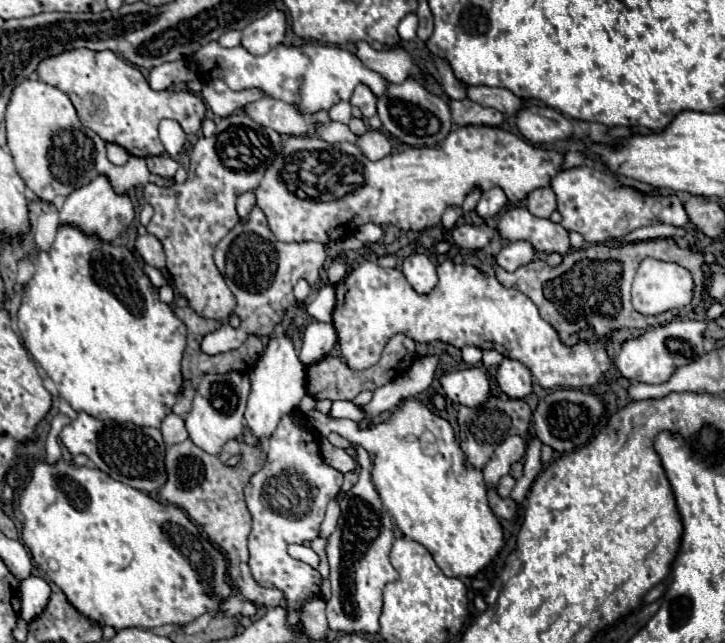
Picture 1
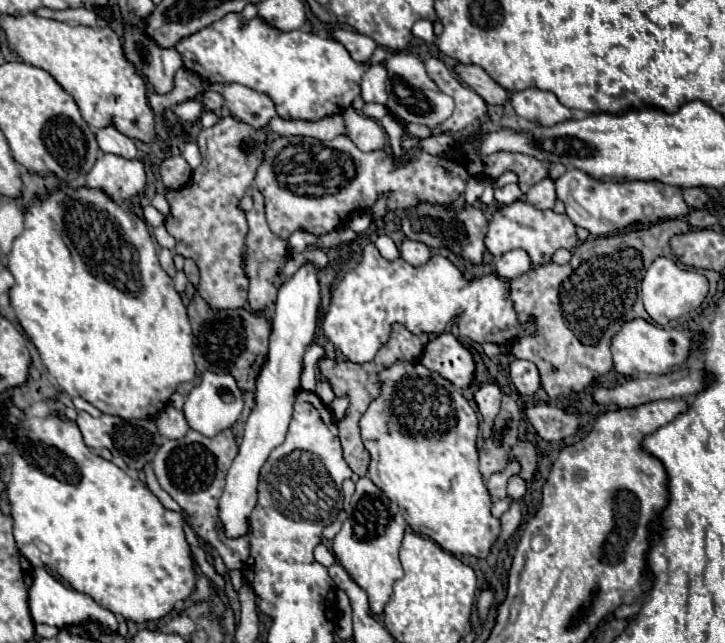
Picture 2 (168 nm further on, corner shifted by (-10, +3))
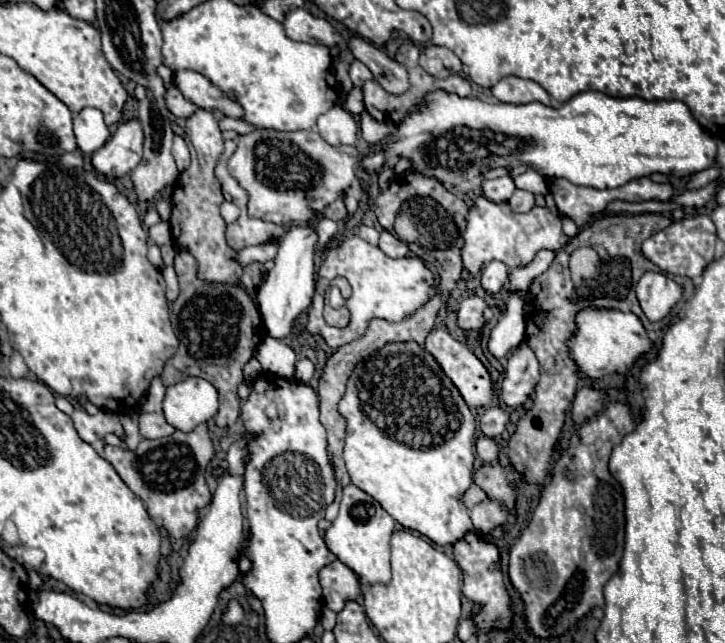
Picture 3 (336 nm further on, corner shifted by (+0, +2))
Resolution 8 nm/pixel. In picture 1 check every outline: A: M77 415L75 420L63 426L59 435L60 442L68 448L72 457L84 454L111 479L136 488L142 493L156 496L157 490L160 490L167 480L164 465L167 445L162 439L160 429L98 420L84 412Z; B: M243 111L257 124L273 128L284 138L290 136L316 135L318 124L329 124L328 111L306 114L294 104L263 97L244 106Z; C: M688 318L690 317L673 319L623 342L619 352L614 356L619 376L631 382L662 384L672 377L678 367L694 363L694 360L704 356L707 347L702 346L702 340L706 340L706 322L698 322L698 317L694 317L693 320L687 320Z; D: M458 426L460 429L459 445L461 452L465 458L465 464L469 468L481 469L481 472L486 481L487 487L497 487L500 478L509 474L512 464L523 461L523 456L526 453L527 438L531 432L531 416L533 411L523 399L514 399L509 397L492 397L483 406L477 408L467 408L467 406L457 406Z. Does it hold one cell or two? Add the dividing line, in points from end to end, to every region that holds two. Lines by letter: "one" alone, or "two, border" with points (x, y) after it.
A: one
B: one
C: one
D: two, border (525, 436), (510, 434), (506, 437), (493, 450), (482, 469)

